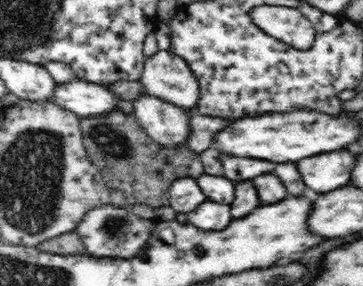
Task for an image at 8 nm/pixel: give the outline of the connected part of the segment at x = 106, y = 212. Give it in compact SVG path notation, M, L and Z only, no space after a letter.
M97 206L89 210L77 226L76 232L81 237L87 254L95 258L137 258L150 234L155 230L156 222L145 220L134 215L129 207Z

